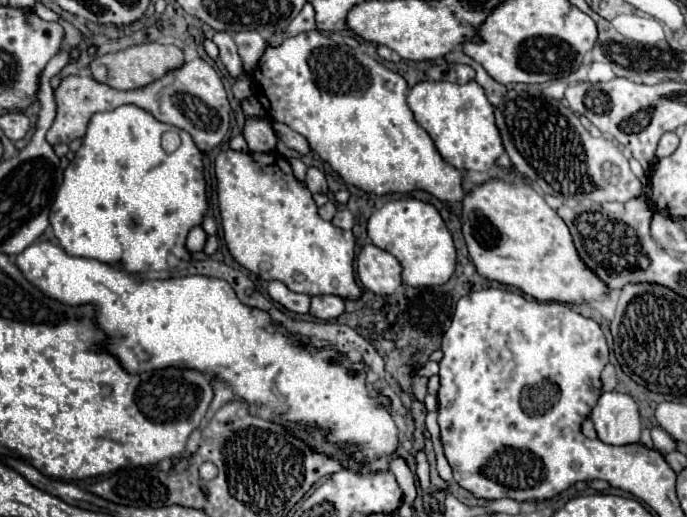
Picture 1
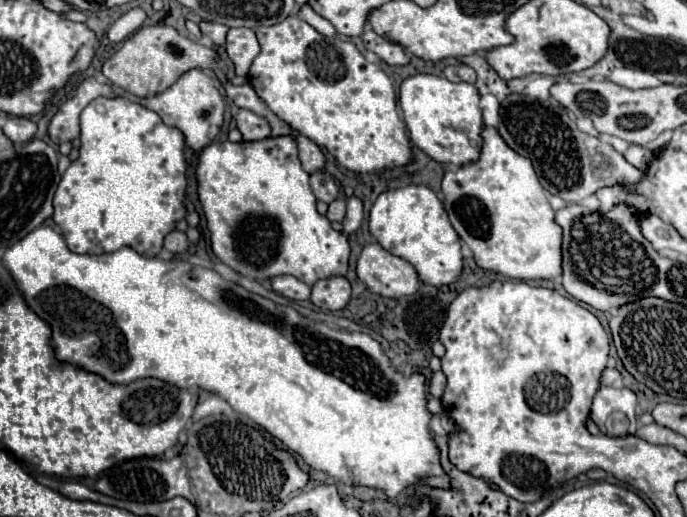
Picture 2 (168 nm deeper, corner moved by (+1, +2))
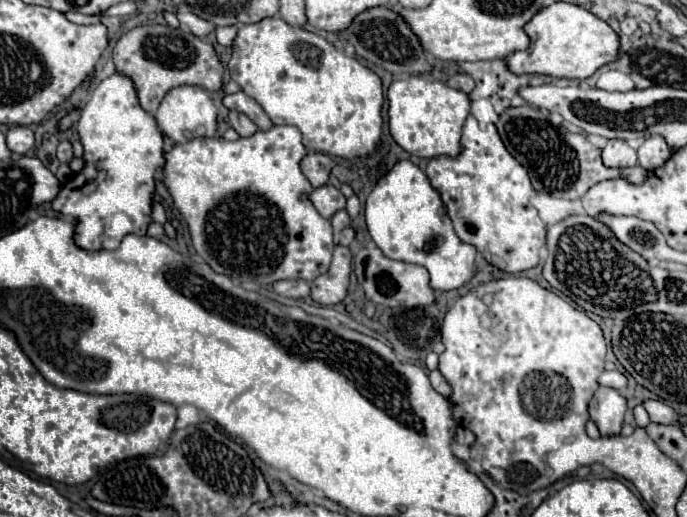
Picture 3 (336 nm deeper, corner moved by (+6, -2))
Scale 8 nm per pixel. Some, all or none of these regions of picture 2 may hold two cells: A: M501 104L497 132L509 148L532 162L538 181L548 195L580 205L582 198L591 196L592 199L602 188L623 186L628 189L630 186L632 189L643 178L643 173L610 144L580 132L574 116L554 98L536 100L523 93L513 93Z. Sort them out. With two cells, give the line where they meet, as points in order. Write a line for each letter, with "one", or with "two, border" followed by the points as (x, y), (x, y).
A: one

